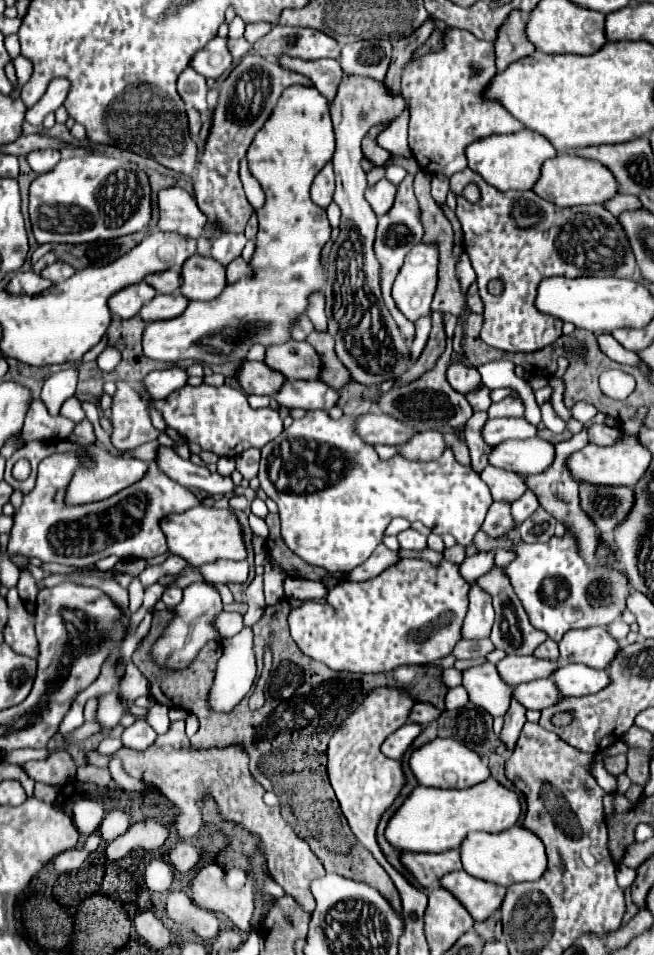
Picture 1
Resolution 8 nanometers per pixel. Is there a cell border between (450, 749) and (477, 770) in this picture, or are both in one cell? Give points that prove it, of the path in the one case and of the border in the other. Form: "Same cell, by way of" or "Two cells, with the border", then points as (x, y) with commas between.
Same cell, by way of (466, 757)

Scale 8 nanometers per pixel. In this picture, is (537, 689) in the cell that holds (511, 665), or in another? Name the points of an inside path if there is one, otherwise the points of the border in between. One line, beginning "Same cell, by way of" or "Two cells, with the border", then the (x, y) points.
Two cells, with the border (513, 689), (516, 686), (518, 686), (518, 684), (525, 684), (526, 682), (532, 682), (532, 680), (551, 678)

